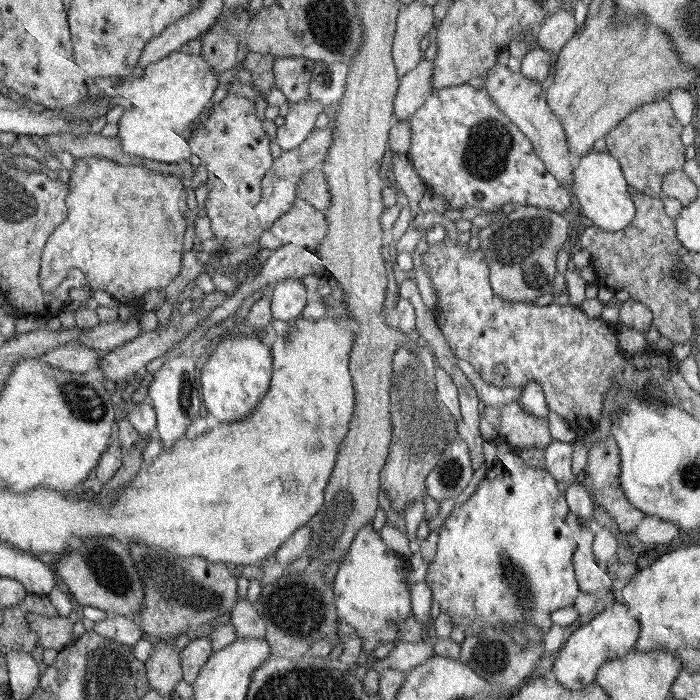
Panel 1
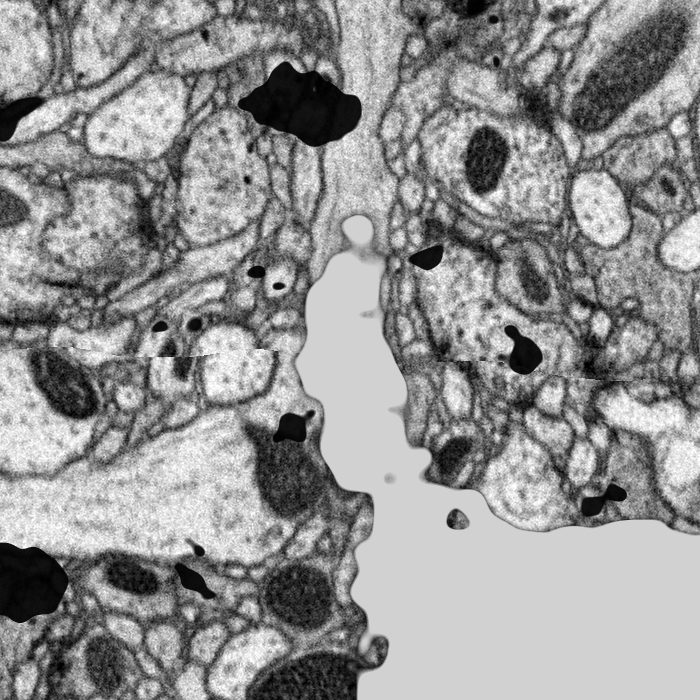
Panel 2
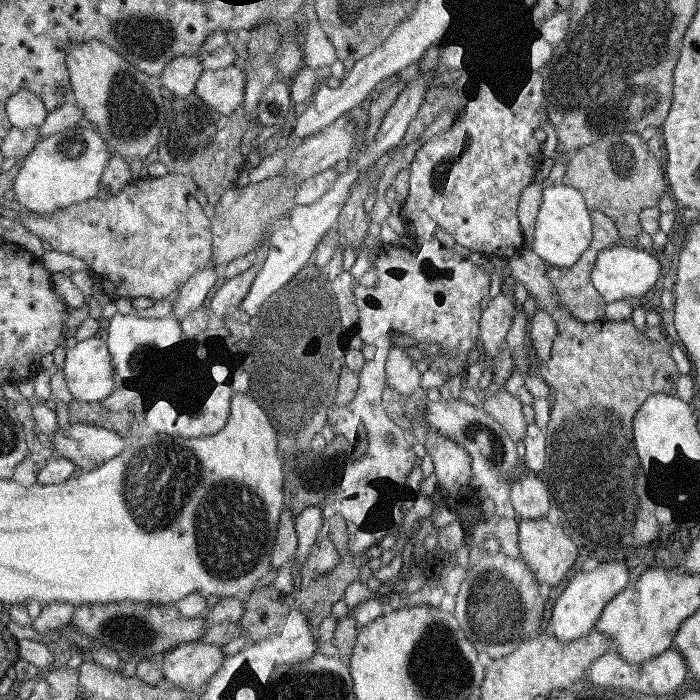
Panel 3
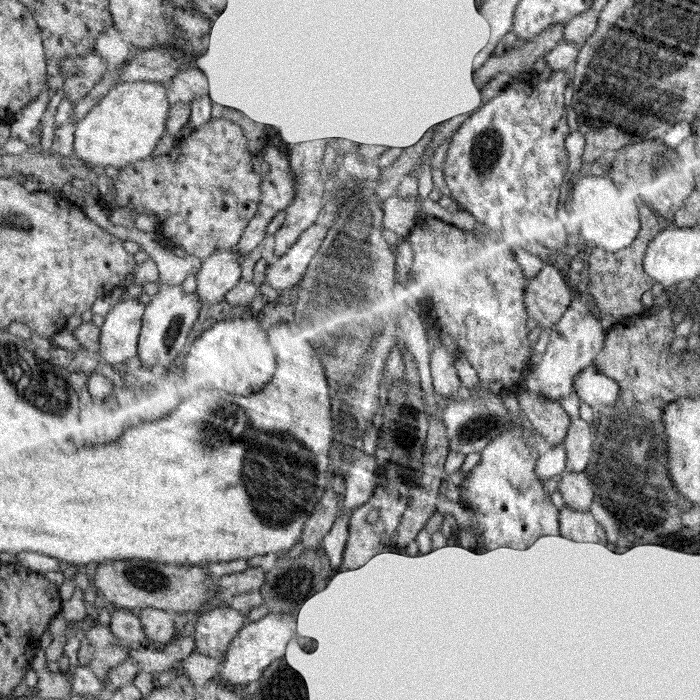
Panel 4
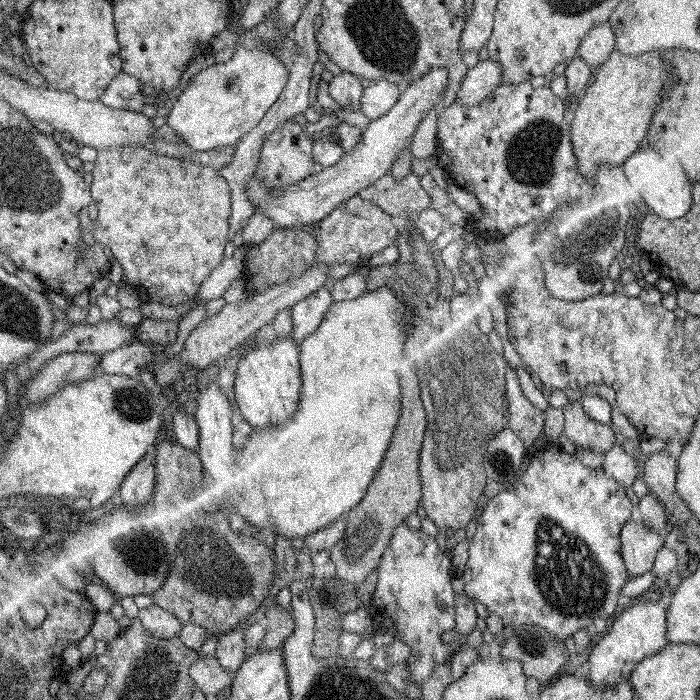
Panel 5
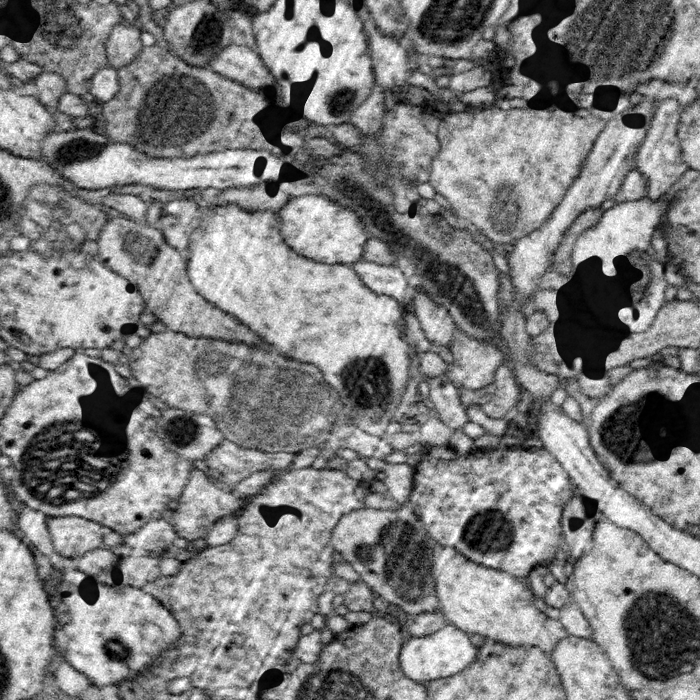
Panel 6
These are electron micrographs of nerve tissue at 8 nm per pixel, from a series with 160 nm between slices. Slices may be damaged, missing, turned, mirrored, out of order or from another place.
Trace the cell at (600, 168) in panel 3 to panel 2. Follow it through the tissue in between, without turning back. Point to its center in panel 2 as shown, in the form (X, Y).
(665, 193)

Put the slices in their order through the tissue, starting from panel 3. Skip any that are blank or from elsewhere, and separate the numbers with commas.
3, 4, 2, 1, 5, 6

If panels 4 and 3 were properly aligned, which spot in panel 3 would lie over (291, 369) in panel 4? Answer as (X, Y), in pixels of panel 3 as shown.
(244, 415)

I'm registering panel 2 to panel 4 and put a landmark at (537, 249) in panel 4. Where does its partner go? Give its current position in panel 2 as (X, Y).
(523, 253)

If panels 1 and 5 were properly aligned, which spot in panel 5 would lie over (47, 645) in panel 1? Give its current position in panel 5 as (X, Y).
(91, 633)

